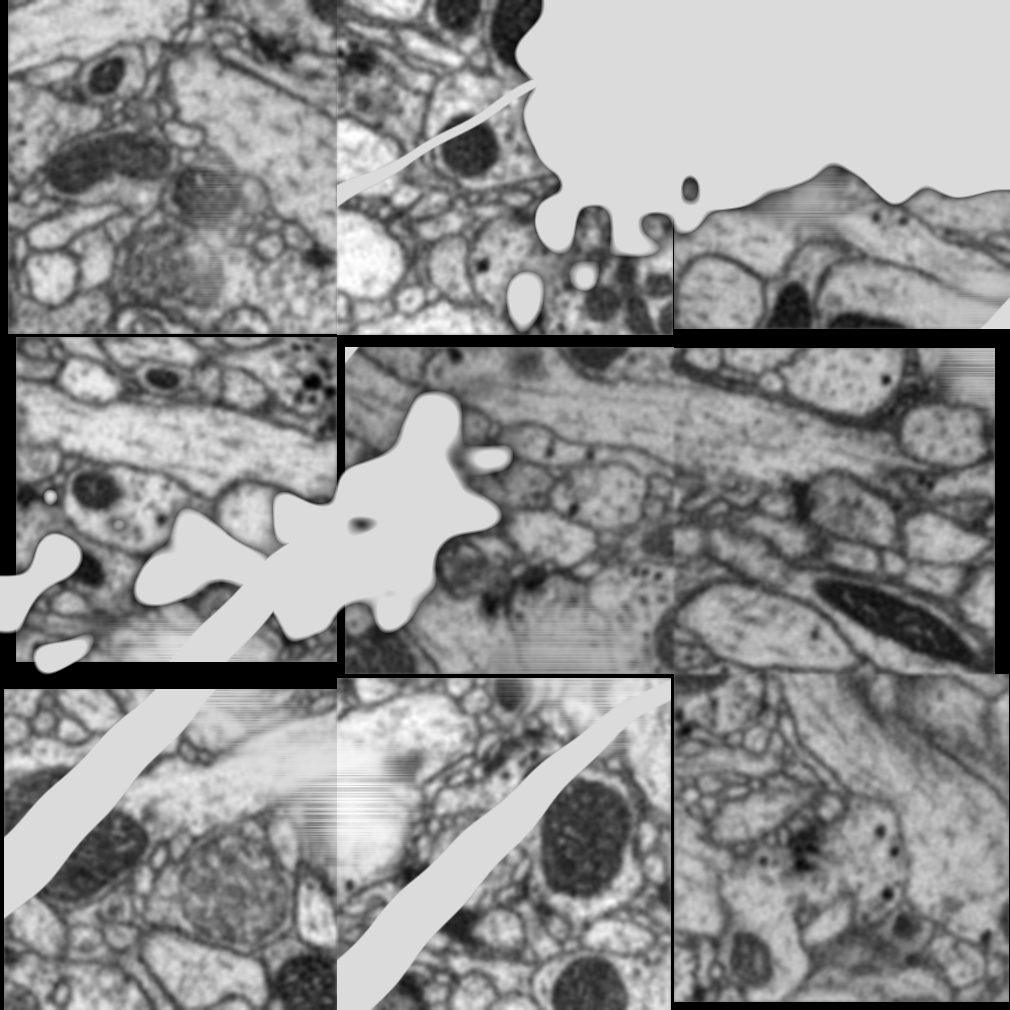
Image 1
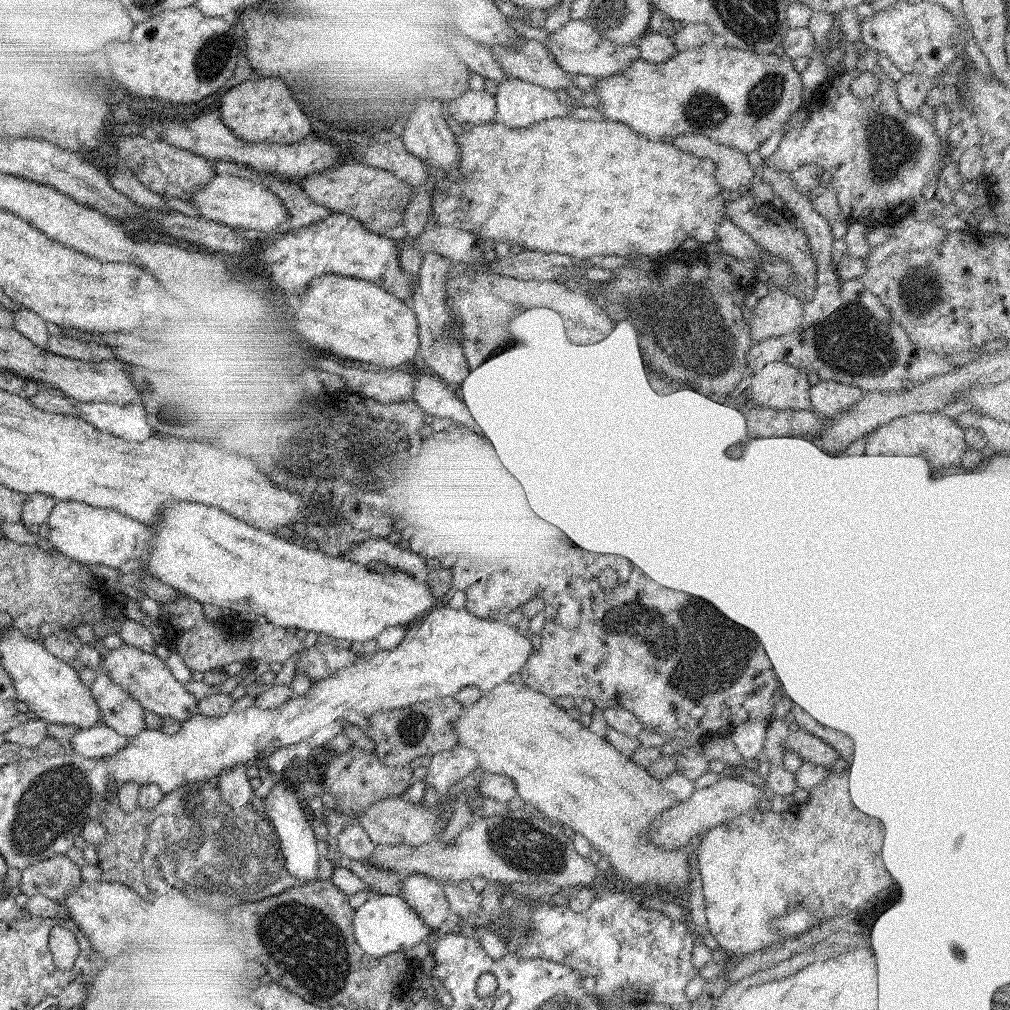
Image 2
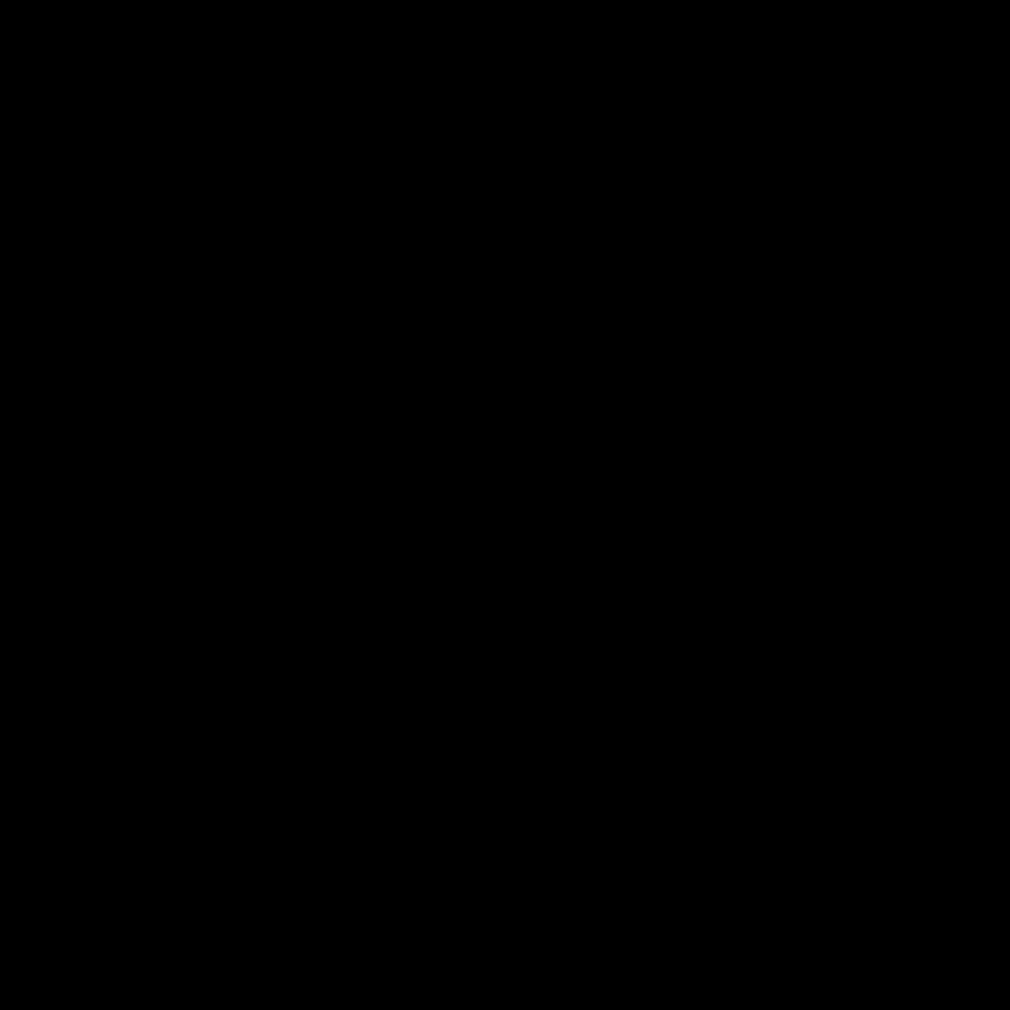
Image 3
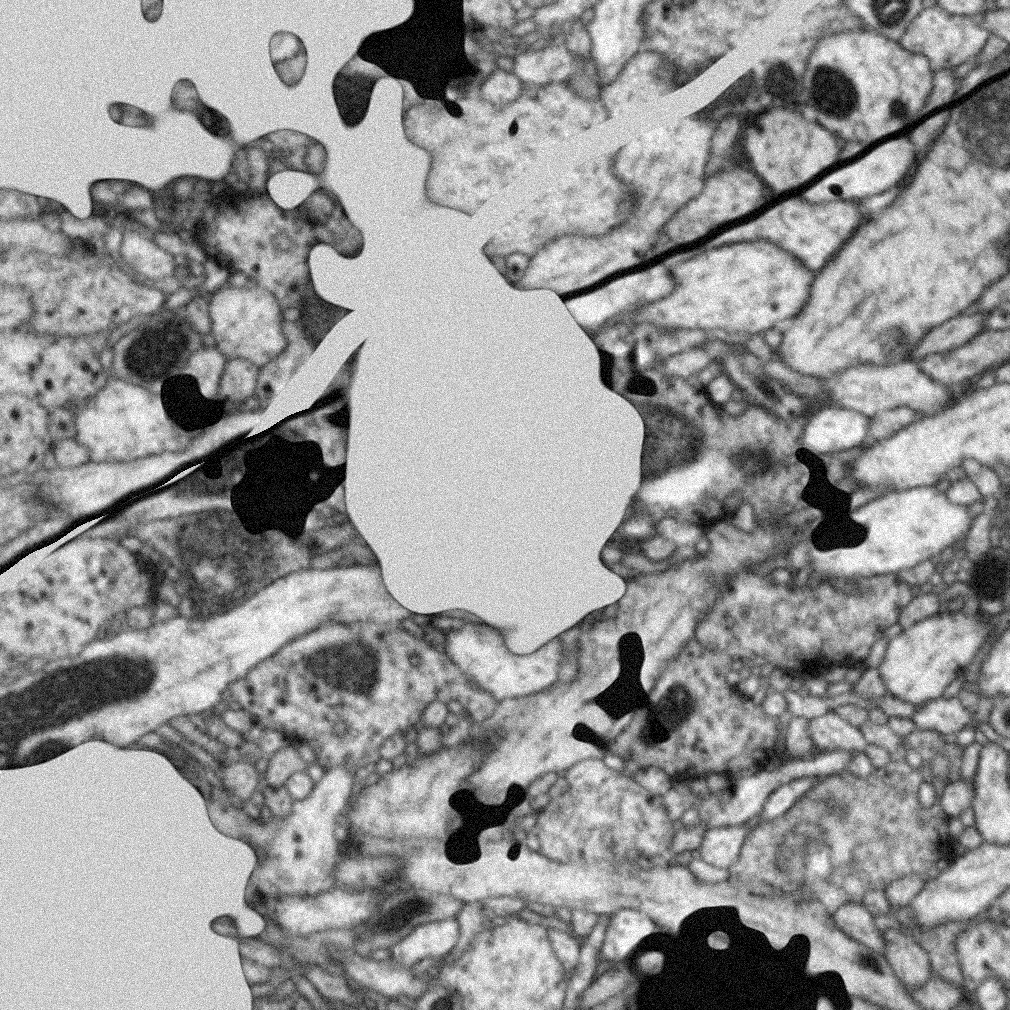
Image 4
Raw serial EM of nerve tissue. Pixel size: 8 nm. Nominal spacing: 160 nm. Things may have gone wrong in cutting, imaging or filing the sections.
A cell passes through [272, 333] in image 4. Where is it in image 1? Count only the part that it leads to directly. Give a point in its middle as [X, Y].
[473, 996]

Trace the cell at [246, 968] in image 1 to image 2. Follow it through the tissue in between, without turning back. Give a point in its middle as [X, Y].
[123, 928]

